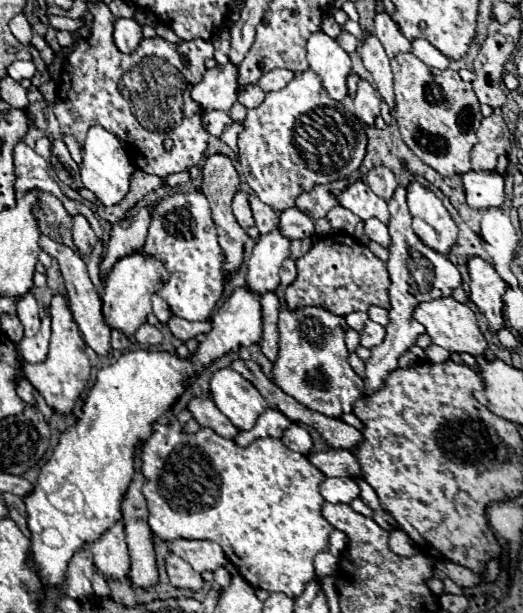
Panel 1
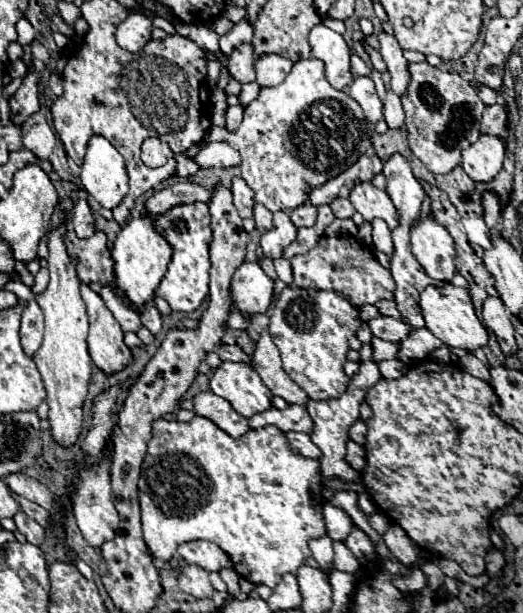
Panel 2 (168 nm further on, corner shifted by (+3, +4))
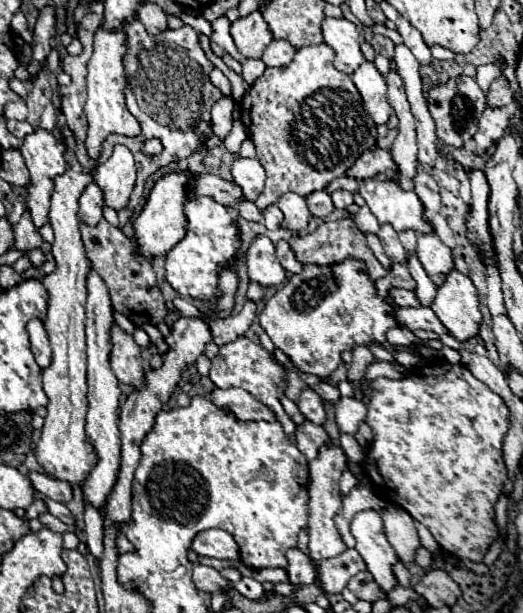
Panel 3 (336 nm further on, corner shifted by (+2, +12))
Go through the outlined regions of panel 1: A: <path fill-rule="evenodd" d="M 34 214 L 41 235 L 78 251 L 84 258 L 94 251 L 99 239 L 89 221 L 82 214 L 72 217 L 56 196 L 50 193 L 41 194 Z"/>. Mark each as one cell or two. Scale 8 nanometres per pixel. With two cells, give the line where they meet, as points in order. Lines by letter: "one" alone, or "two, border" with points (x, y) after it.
A: two, border (73, 217), (71, 219), (71, 236), (77, 250)

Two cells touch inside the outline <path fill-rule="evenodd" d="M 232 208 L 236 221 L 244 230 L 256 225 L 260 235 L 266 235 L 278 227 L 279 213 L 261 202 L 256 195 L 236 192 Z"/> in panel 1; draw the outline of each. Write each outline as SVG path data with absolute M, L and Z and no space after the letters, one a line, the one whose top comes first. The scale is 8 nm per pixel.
M238 191L232 202L236 221L244 230L255 226L255 220L249 203L249 195L246 192Z
M249 195L249 203L255 220L256 228L260 235L266 235L278 227L279 213L274 212L267 204L261 202L256 195Z

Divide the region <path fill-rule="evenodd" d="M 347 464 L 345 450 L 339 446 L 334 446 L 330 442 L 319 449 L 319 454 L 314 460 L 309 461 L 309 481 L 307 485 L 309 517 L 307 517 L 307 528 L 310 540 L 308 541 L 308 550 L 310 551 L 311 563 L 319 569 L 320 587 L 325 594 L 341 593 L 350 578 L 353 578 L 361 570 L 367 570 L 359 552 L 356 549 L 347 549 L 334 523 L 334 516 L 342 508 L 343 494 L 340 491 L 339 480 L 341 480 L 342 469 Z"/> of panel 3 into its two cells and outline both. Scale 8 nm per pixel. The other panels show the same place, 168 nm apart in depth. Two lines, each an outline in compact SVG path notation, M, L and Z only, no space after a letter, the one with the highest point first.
M330 442L319 449L318 456L309 461L309 481L307 491L309 501L307 507L309 517L307 517L307 528L309 531L308 550L309 558L314 566L322 560L334 558L347 550L346 544L336 529L334 516L340 512L343 502L343 494L340 491L339 480L341 480L342 469L348 464L345 450L339 446L334 446Z
M347 549L342 554L322 560L318 563L320 587L326 593L341 593L350 578L361 570L367 570L366 564L356 549Z

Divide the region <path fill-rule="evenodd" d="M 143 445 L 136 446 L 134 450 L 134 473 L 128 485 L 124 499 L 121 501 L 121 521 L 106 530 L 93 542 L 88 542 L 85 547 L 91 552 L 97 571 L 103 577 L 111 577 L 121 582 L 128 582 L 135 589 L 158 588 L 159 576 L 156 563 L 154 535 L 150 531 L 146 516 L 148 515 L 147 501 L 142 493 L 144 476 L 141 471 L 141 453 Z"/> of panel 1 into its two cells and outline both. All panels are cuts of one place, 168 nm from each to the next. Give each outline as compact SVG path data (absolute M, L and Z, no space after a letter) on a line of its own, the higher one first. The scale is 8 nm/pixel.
M143 445L136 446L134 450L134 473L132 481L128 485L124 499L121 501L121 521L124 523L124 532L126 533L126 542L128 553L130 555L130 569L128 572L127 582L135 589L151 589L158 588L159 576L156 563L154 535L150 531L146 516L148 515L147 501L142 493L144 484L144 476L141 471L141 453Z
M122 521L115 522L98 540L88 542L85 547L91 552L95 568L103 577L127 582L131 562Z

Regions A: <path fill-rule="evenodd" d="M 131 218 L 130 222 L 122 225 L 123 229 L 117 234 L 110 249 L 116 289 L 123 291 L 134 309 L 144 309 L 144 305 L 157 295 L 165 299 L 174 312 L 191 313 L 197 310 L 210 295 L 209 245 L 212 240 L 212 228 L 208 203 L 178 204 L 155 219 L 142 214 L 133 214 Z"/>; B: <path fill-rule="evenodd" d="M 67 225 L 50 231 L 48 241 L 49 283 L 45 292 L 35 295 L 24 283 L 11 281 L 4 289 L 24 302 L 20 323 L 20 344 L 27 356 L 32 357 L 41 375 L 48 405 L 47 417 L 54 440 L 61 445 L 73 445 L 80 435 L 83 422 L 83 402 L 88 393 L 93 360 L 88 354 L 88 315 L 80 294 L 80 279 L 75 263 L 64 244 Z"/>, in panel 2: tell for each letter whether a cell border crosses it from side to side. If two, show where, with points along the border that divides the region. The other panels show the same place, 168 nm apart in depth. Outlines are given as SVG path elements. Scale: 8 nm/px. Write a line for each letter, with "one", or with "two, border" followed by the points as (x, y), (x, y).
A: two, border (154, 219), (152, 223), (153, 228), (172, 250), (167, 269), (156, 287), (155, 294)
B: two, border (24, 302), (32, 298), (43, 314), (43, 336), (39, 347), (32, 354), (32, 357)

